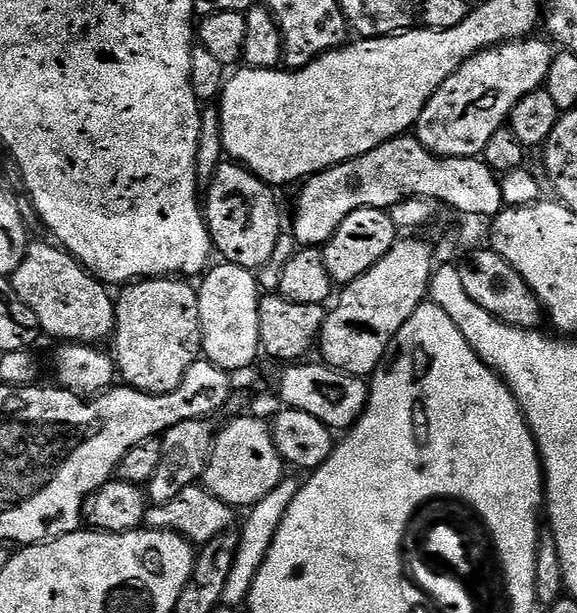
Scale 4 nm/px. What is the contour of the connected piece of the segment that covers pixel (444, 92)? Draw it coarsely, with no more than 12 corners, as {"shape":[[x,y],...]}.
{"shape":[[547,40],[505,41],[462,63],[414,136],[480,157],[548,78]]}

